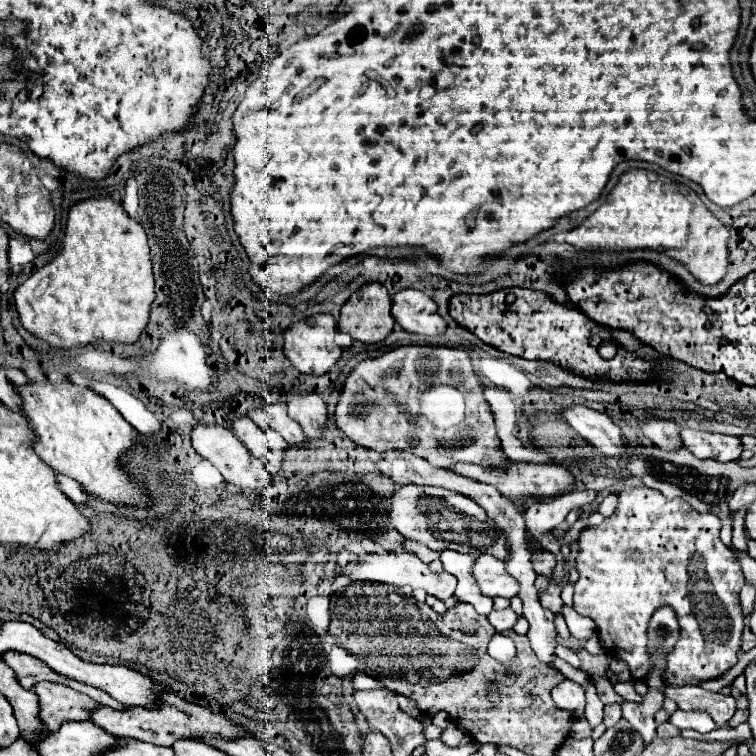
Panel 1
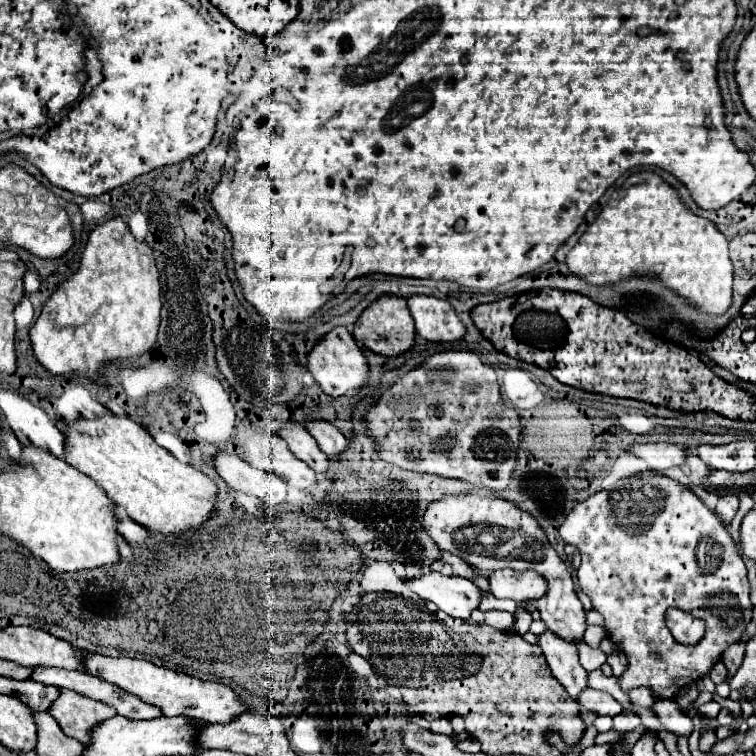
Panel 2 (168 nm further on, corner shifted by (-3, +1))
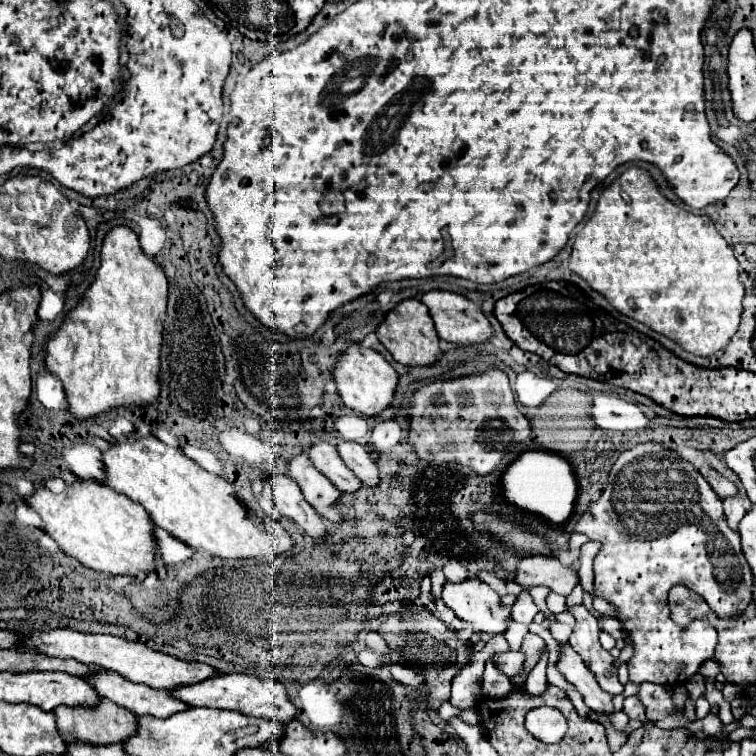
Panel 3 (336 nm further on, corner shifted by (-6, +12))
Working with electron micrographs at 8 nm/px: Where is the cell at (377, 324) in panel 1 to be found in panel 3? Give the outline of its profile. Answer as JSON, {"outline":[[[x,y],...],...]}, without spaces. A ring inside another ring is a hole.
{"outline":[[[408,298],[408,300],[402,300],[400,304],[396,304],[396,308],[390,310],[386,314],[384,322],[378,326],[376,336],[396,362],[408,364],[408,366],[432,364],[442,352],[438,346],[438,334],[434,330],[434,322],[428,314],[428,308],[416,298]]]}

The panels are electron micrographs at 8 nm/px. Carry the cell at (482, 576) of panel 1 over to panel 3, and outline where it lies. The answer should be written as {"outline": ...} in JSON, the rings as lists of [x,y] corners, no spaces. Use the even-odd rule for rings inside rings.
{"outline":[[[524,556],[514,572],[514,582],[522,588],[548,586],[550,590],[568,596],[578,582],[578,576],[570,566],[560,564],[550,556]]]}

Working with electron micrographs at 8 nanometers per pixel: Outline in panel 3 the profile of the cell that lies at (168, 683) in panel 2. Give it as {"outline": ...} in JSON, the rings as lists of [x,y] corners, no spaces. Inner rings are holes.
{"outline":[[[218,674],[218,676],[212,676],[210,680],[202,680],[202,684],[188,684],[186,688],[174,688],[174,692],[170,694],[190,706],[236,710],[246,716],[270,718],[278,722],[286,722],[296,716],[296,708],[288,700],[288,694],[280,682],[258,680],[256,676],[248,676],[248,674]]]}

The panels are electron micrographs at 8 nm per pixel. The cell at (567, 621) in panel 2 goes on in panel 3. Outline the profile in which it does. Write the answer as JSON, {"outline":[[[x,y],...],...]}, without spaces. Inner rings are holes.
{"outline":[[[582,604],[568,606],[566,612],[576,618],[574,630],[572,630],[570,640],[568,640],[570,646],[582,656],[582,660],[596,674],[602,690],[606,690],[610,694],[622,694],[624,686],[620,684],[618,674],[612,666],[614,658],[610,652],[606,652],[600,646],[600,640],[598,640],[598,630],[600,630],[598,618],[594,614],[590,614]]]}

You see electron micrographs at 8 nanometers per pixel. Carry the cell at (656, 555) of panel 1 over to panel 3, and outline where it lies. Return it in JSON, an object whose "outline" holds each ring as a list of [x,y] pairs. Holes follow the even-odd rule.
{"outline":[[[636,448],[624,452],[612,466],[600,498],[578,516],[574,532],[586,534],[590,540],[598,540],[602,544],[594,558],[594,594],[616,608],[622,628],[634,642],[634,656],[626,662],[630,682],[634,684],[654,682],[666,688],[676,688],[678,684],[688,682],[700,666],[714,656],[718,642],[714,626],[695,620],[690,626],[680,628],[670,620],[668,590],[672,586],[682,584],[700,594],[722,620],[736,620],[752,602],[754,576],[742,556],[740,536],[726,524],[722,500],[714,494],[702,474],[680,456],[646,454],[644,458]]]}

